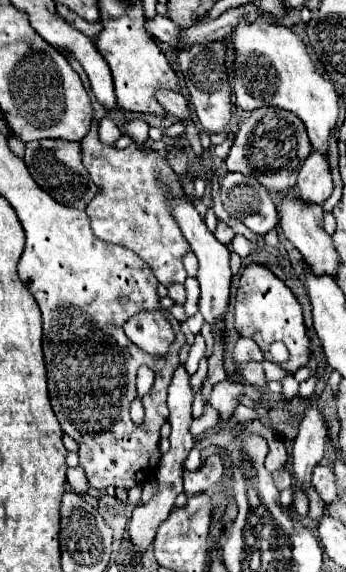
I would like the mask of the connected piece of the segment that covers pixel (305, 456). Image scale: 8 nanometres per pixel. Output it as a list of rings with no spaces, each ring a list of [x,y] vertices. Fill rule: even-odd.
[[[306,407],[298,437],[294,441],[294,455],[292,455],[292,475],[294,475],[296,487],[310,483],[312,469],[324,457],[326,435],[328,435],[328,429],[322,413],[316,407]]]

